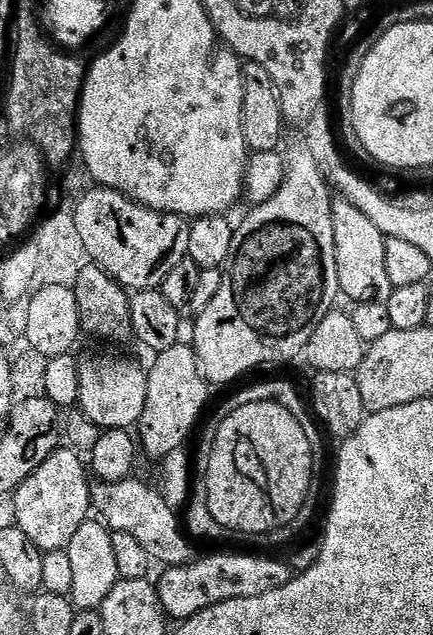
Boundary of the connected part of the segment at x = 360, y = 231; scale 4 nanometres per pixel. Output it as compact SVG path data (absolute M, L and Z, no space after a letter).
M335 198L332 202L332 225L334 226L334 248L338 289L354 303L374 303L389 299L394 292L392 281L388 281L388 265L384 265L386 236L376 229L369 217L364 217L347 199Z

